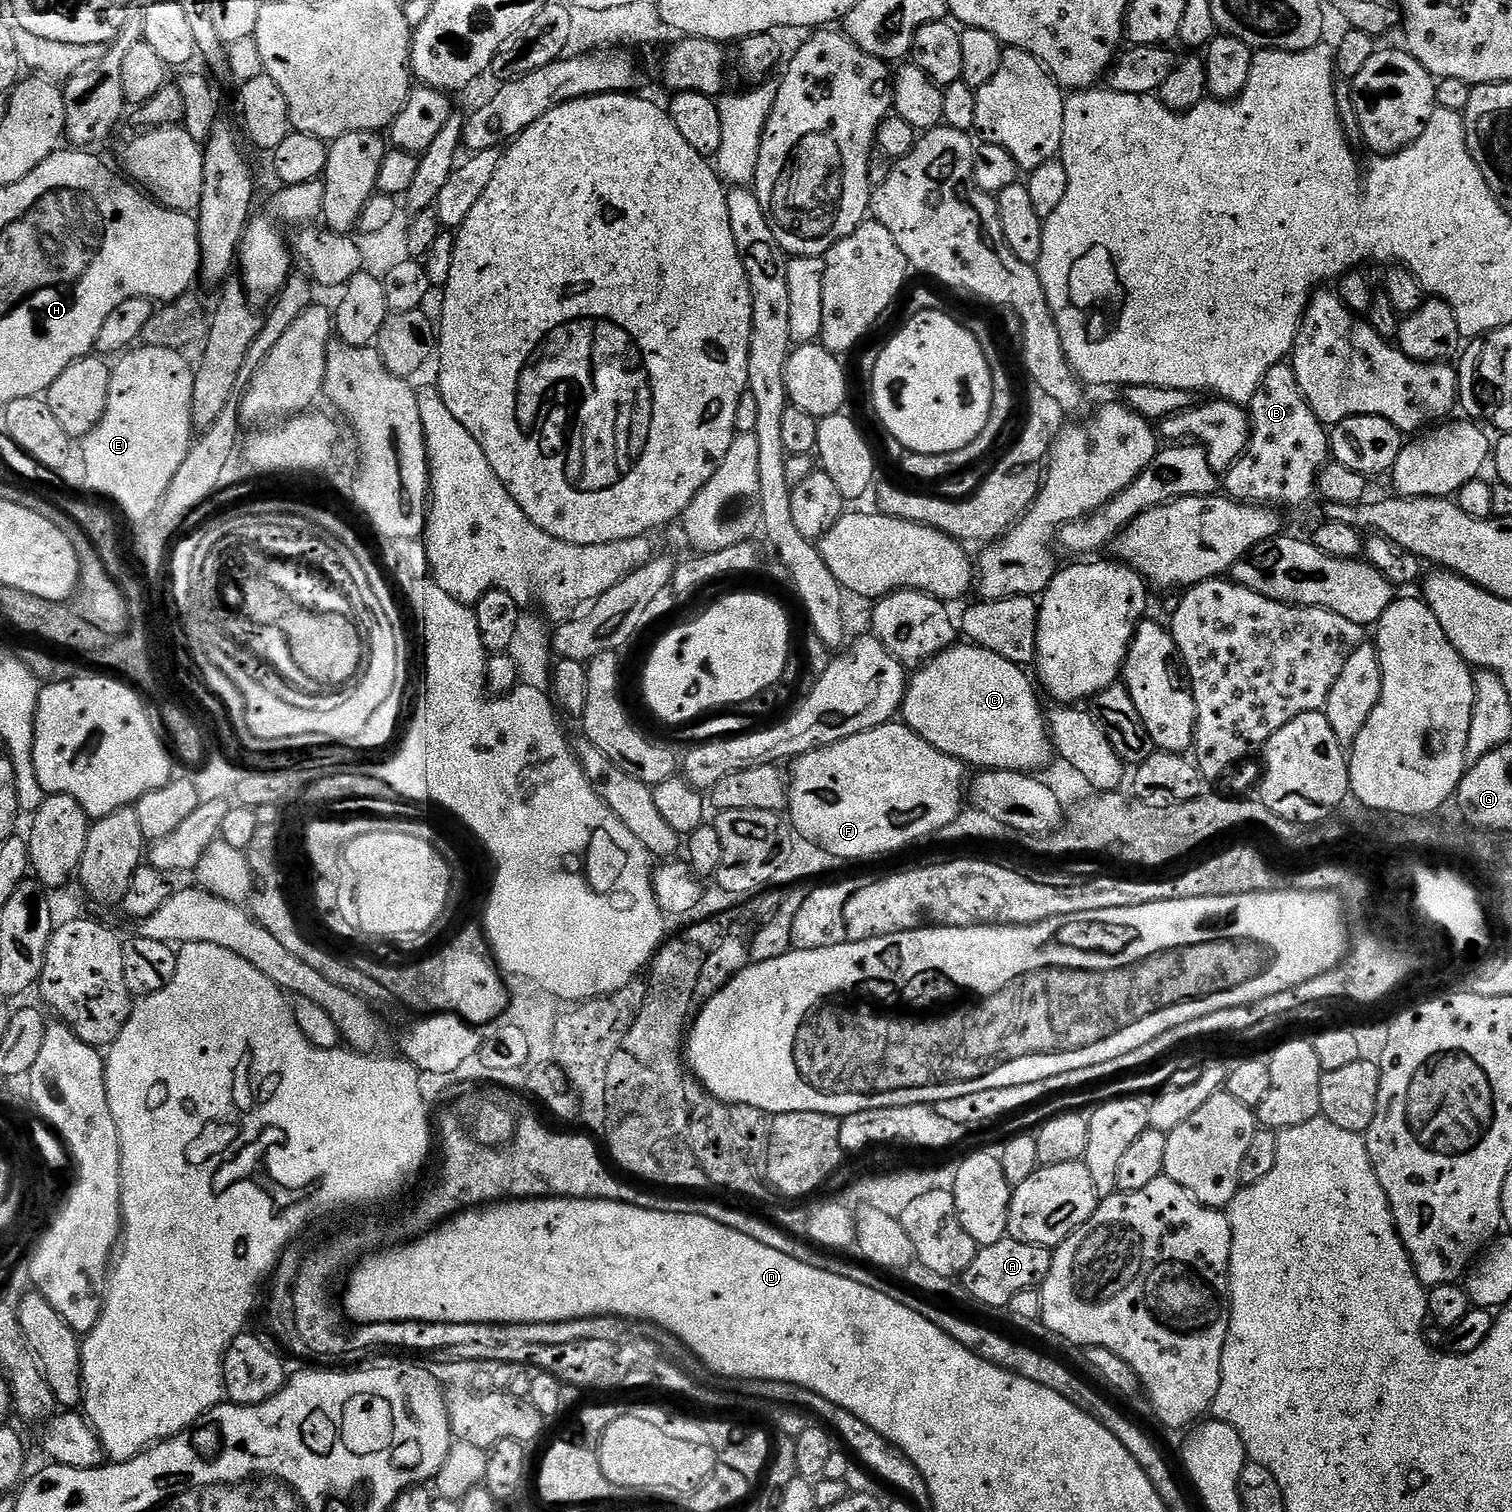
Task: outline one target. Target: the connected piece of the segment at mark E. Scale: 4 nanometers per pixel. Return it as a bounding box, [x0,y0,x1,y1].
[78,346,194,521]

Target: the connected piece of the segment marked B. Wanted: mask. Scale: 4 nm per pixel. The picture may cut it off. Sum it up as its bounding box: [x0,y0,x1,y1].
[1222,363,1330,508]

